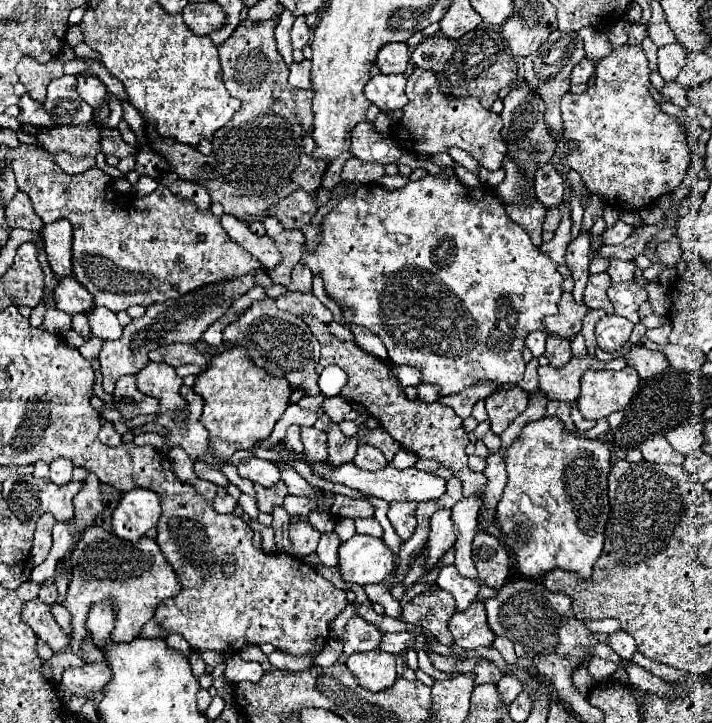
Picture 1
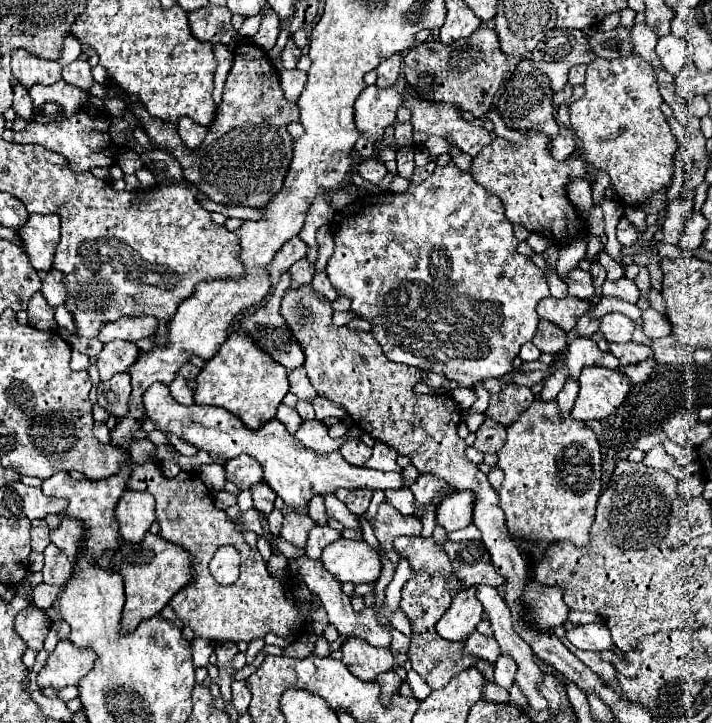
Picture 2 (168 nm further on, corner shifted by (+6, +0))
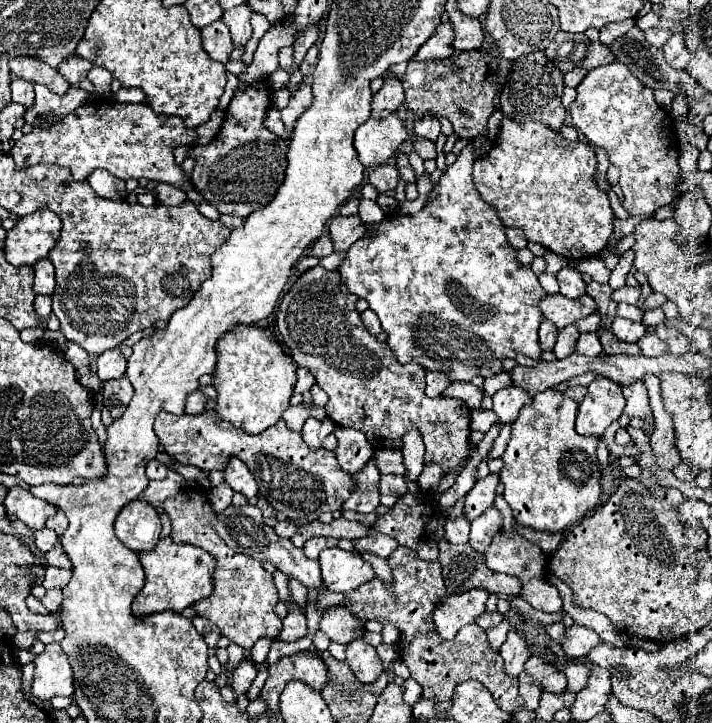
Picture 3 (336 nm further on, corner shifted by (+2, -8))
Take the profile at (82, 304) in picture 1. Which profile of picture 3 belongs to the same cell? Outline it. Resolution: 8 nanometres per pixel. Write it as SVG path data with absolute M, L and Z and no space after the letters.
M38 260L34 264L34 292L36 294L44 294L44 296L52 296L56 286L56 278L54 278L54 266L50 260Z

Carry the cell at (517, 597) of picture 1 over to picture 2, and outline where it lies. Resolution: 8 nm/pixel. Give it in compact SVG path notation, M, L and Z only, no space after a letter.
M530 580L524 592L524 606L528 620L538 630L550 630L566 622L568 606L562 600L562 590L544 586L538 580Z

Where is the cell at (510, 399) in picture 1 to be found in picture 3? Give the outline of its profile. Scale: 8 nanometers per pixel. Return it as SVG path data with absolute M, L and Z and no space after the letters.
M510 386L510 388L504 388L504 390L496 392L492 396L492 400L494 400L492 410L496 412L500 424L512 424L518 418L520 408L528 406L532 402L528 392L518 388L518 386Z

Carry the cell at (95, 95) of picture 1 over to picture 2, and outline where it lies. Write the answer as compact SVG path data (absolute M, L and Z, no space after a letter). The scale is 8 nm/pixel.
M74 60L70 62L68 66L62 68L62 80L66 80L68 84L72 86L78 86L82 90L90 90L94 78L92 78L92 72L90 72L90 64L84 62L84 60Z

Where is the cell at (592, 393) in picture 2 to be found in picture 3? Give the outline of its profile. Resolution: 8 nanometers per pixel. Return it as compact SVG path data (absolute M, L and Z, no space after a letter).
M598 376L588 386L588 394L580 402L576 432L584 436L602 436L604 430L620 418L624 406L626 398L622 394L622 388L616 382Z

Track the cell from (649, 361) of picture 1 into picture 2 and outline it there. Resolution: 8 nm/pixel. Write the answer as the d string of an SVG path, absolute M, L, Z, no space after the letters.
M626 342L626 344L608 344L610 352L620 360L620 364L636 364L652 356L652 348L636 342Z

